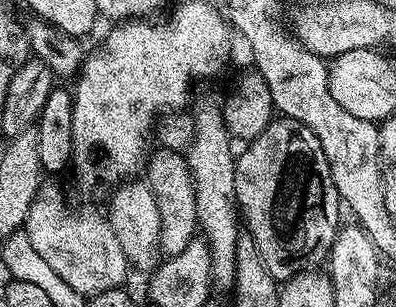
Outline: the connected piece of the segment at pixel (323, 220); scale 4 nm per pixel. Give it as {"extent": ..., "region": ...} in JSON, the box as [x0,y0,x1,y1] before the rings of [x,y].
{"extent":[235,116,343,280],"region":[[[277,116],[263,133],[246,146],[249,147],[242,154],[240,151],[235,158],[235,200],[243,211],[244,219],[246,216],[249,220],[247,232],[255,240],[255,248],[259,248],[259,256],[274,278],[287,280],[296,273],[297,266],[291,263],[296,258],[301,258],[320,246],[332,247],[342,221],[343,203],[337,196],[335,180],[331,180],[331,168],[327,164],[327,156],[323,156],[321,141],[315,132],[311,132],[311,128],[290,118]]]}

